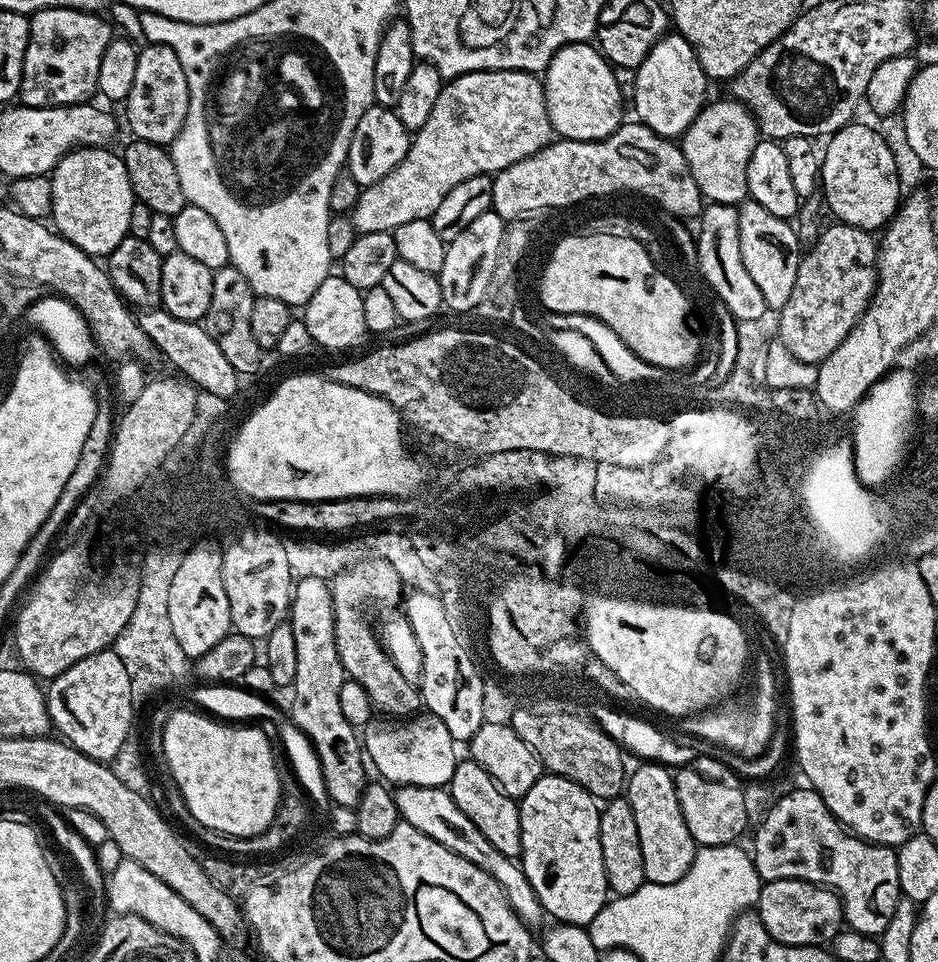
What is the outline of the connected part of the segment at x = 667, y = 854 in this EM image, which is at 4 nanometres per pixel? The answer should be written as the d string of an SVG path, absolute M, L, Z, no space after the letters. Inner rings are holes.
M644 762L641 768L631 769L626 780L626 798L638 822L638 842L642 842L644 879L649 884L673 884L690 870L698 845L686 830L686 818L678 806L678 794L673 773L662 764Z

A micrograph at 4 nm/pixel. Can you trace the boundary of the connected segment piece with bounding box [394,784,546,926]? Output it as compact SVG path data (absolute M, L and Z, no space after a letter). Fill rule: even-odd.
M401 784L395 789L394 795L403 823L414 826L414 830L426 834L426 838L434 838L434 842L446 846L446 850L454 850L454 854L466 858L466 862L474 862L474 866L486 870L486 874L490 874L490 878L498 882L514 914L518 914L523 924L535 926L545 923L544 907L542 902L538 902L538 896L534 894L534 888L530 886L524 869L513 857L502 854L502 850L494 850L494 846L486 839L486 834L482 834L482 830L478 830L478 826L474 826L474 822L470 822L470 818L466 818L462 810L458 810L458 802L454 802L447 787L431 788Z

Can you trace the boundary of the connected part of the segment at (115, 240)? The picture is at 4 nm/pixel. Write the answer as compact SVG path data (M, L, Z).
M111 147L73 148L50 173L53 188L50 220L55 231L93 258L108 258L129 235L134 195L123 158L112 151Z

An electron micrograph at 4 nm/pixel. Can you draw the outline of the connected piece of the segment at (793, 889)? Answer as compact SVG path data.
M805 880L767 881L761 887L760 899L754 908L770 938L790 946L827 945L845 927L840 897L823 884L811 884Z

